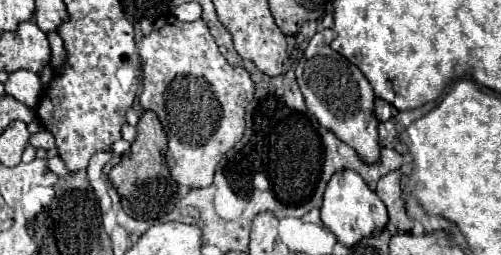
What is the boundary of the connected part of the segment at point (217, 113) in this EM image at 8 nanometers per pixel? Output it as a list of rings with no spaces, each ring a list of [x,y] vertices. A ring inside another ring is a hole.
[[[173,16],[159,18],[153,32],[137,48],[145,80],[139,102],[145,110],[155,110],[165,128],[169,140],[165,160],[171,176],[181,186],[211,186],[217,162],[243,136],[245,106],[255,92],[249,72],[245,68],[237,70],[223,58],[201,18],[195,22],[181,22]]]

